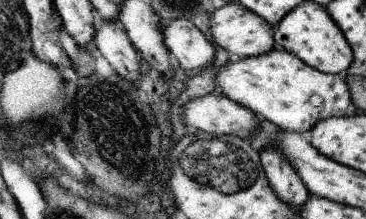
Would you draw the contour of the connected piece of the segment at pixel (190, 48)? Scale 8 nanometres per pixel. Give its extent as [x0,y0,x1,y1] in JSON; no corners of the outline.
[162,19,216,74]

